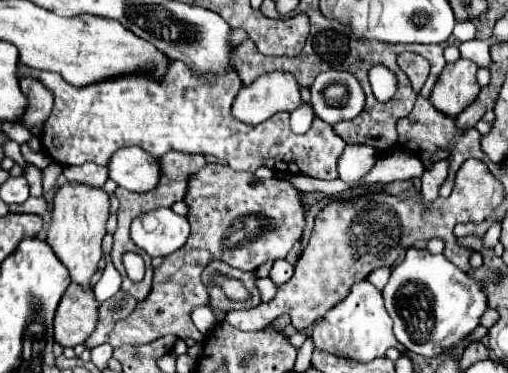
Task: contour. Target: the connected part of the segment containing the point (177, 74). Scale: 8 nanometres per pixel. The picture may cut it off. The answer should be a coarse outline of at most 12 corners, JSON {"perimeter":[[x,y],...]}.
{"perimeter":[[170,60],[54,94],[44,152],[106,166],[118,148],[176,150],[234,170],[338,178],[344,142],[316,118],[232,118],[236,72]]}

